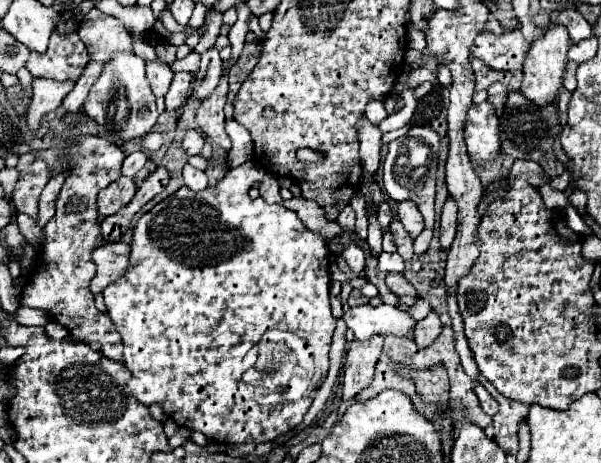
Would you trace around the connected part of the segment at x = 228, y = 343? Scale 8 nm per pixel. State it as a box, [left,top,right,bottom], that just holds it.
[102,161,336,445]

